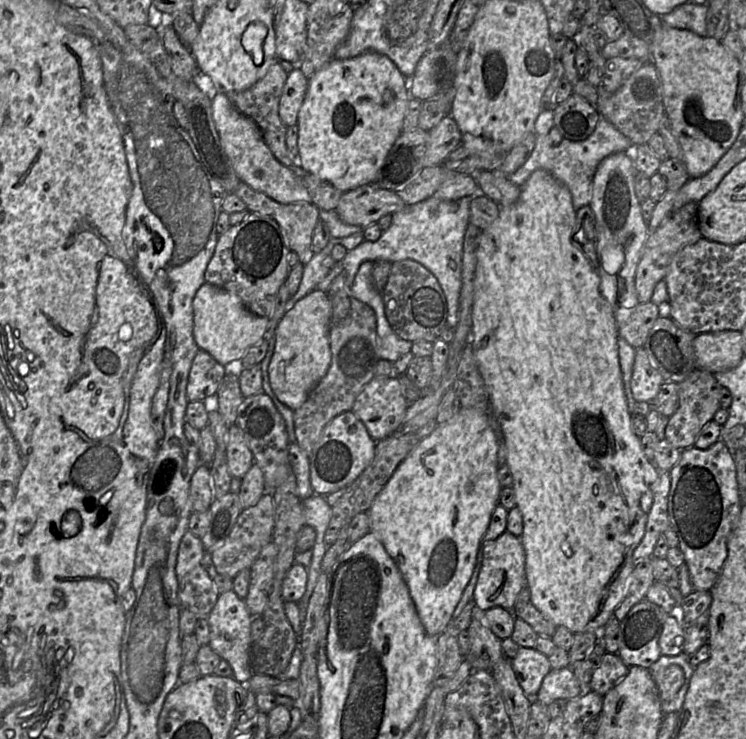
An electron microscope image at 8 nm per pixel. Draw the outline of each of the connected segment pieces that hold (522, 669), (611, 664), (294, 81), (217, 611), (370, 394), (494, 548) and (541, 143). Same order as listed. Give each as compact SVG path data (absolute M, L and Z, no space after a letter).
M519 647L512 668L524 693L534 698L545 676L552 670L547 656L535 648Z
M606 653L594 671L588 689L605 696L628 672L629 667L617 653Z
M301 69L287 75L279 103L279 116L286 127L298 123L298 113L308 89L308 79Z
M230 590L218 596L217 602L208 616L210 626L210 648L233 669L233 678L240 683L247 683L252 677L251 670L251 623L253 616L249 613L245 600Z
M399 375L374 377L356 397L352 412L363 422L369 435L379 441L391 435L404 419L409 402L402 392Z
M505 531L495 540L483 543L482 552L482 565L473 595L474 604L482 611L493 607L512 610L526 585L525 551L520 537Z
M550 108L542 109L535 125L535 146L526 162L514 173L508 176L510 182L521 186L529 176L538 169L546 170L557 181L564 184L572 195L572 204L577 211L583 206L590 205L592 199L592 181L599 163L610 154L627 152L633 159L633 149L636 145L622 134L612 123L600 117L594 131L582 141L562 139L559 145L549 144L549 131L554 126L554 111Z

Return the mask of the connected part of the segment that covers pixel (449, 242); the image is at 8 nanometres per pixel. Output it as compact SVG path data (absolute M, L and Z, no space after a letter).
M434 196L392 214L390 227L375 241L364 240L346 256L336 262L329 274L315 290L328 292L331 283L338 275L344 275L347 284L352 286L360 265L365 261L384 260L394 263L401 260L414 260L428 269L437 279L447 302L447 325L454 329L458 323L458 306L462 283L462 256L464 236L469 224L472 196L457 200L443 200Z

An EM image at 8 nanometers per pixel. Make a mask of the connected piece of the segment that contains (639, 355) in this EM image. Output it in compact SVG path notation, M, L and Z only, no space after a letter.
M636 348L631 378L633 397L638 402L651 402L664 383L661 373L651 364L644 348Z

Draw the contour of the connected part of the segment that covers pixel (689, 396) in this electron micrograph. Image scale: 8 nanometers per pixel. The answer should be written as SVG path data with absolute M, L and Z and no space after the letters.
M694 370L684 381L678 383L679 405L676 412L669 417L665 430L666 440L679 449L694 446L703 427L713 420L720 408L720 387L713 373Z

